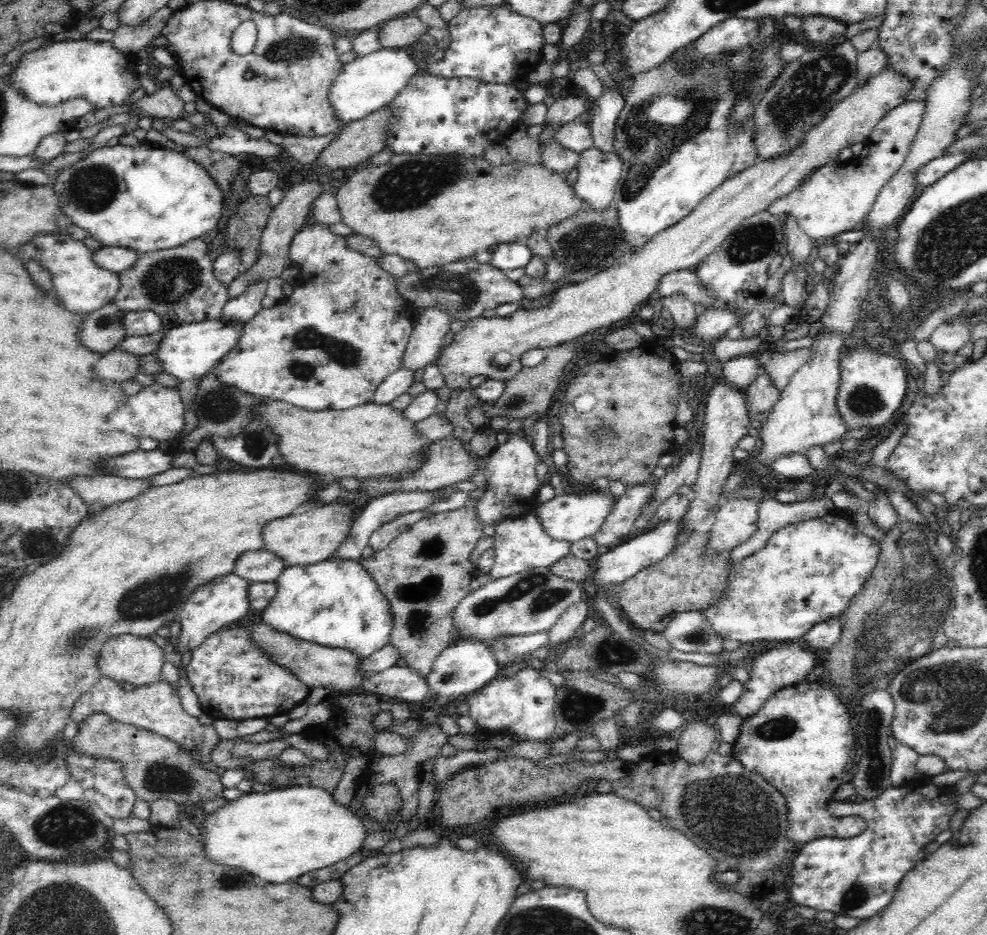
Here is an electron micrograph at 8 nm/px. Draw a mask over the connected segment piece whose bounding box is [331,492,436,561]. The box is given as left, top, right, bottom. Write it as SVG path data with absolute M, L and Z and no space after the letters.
M394 492L382 497L373 497L366 505L365 510L362 509L357 514L354 524L350 526L349 535L338 545L337 550L333 552L331 558L358 561L362 556L362 550L369 545L370 537L372 537L372 534L374 534L376 530L382 529L386 524L398 518L398 516L423 510L436 498L432 498L429 493L430 492Z

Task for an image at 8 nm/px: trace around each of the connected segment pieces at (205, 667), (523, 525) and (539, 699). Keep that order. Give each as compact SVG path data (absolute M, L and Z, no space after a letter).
M218 630L208 636L191 654L190 664L185 669L191 689L198 697L202 713L213 719L248 720L248 718L269 718L276 714L287 712L302 702L308 694L309 688L288 673L282 666L276 666L269 660L269 656L261 652L253 640L249 640L248 632L242 630Z
M532 514L503 521L490 533L494 538L491 549L495 552L490 576L494 579L512 576L532 568L548 567L549 564L560 560L562 556L568 555L570 542L550 539L542 529L542 525L538 523L538 518Z
M523 668L518 670L512 676L498 675L493 678L484 688L477 690L474 695L466 700L468 704L468 715L476 724L478 728L486 731L486 733L493 734L496 731L502 733L519 734L523 736L525 741L534 739L535 741L545 741L546 738L552 736L556 732L556 719L553 711L555 686L546 678L546 675L538 668Z

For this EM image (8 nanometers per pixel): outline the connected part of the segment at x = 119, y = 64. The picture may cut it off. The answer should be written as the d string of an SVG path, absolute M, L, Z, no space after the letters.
M56 42L54 44L45 45L39 50L32 50L20 56L20 60L15 63L15 67L9 74L9 83L13 84L15 92L21 92L21 96L25 96L25 100L29 100L31 104L42 105L60 105L68 100L85 100L88 104L92 104L94 109L102 110L110 106L120 105L130 94L136 90L141 90L136 82L136 72L132 66L128 64L128 56L120 56L118 50L114 49L114 45L110 44L94 44L94 42Z

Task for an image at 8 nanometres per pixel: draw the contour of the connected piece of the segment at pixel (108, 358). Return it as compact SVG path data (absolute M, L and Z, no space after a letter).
M114 348L98 357L92 366L92 372L100 381L120 384L122 381L131 380L131 377L138 373L136 357L134 354L126 354Z

